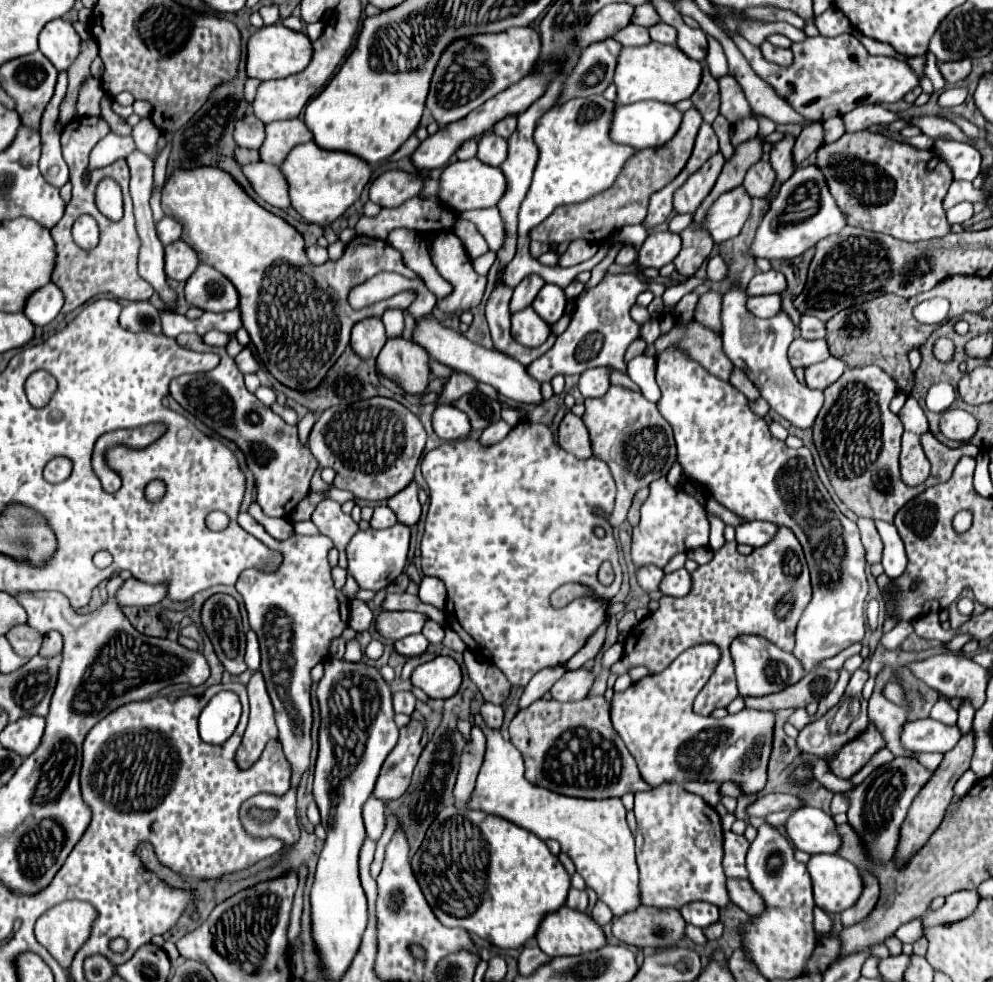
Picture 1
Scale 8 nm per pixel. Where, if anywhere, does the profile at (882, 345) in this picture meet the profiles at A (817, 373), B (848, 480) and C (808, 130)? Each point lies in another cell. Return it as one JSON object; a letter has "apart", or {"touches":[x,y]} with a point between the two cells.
{"A":{"touches":[840,360]},"B":{"touches":[879,368]},"C":"apart"}

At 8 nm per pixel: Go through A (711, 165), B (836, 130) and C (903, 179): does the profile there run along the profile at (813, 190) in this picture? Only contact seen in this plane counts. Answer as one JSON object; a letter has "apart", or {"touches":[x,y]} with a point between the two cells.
{"A":"apart","B":"apart","C":{"touches":[829,191]}}

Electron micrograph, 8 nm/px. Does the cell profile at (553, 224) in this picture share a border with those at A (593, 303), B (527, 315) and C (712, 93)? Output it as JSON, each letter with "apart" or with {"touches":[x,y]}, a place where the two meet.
{"A":"apart","B":"apart","C":{"touches":[700,112]}}

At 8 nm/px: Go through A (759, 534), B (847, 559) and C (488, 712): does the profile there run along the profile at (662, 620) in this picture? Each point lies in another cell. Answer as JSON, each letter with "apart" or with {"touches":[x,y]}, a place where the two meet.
{"A":{"touches":[768,542]},"B":{"touches":[809,576]},"C":"apart"}

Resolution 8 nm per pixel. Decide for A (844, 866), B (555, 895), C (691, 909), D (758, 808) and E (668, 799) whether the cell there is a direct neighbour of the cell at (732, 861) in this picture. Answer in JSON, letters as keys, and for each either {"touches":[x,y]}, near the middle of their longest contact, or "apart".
{"A":"apart","B":"apart","C":"apart","D":"apart","E":{"touches":[723,854]}}

